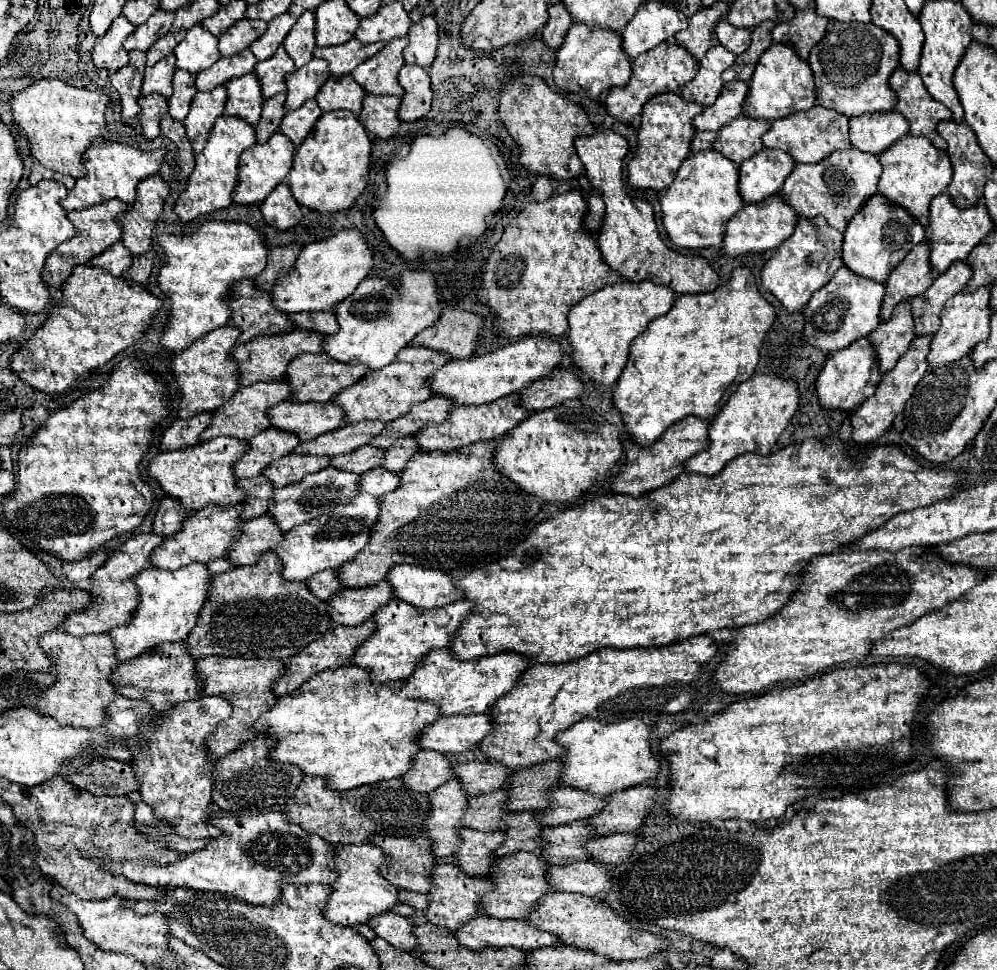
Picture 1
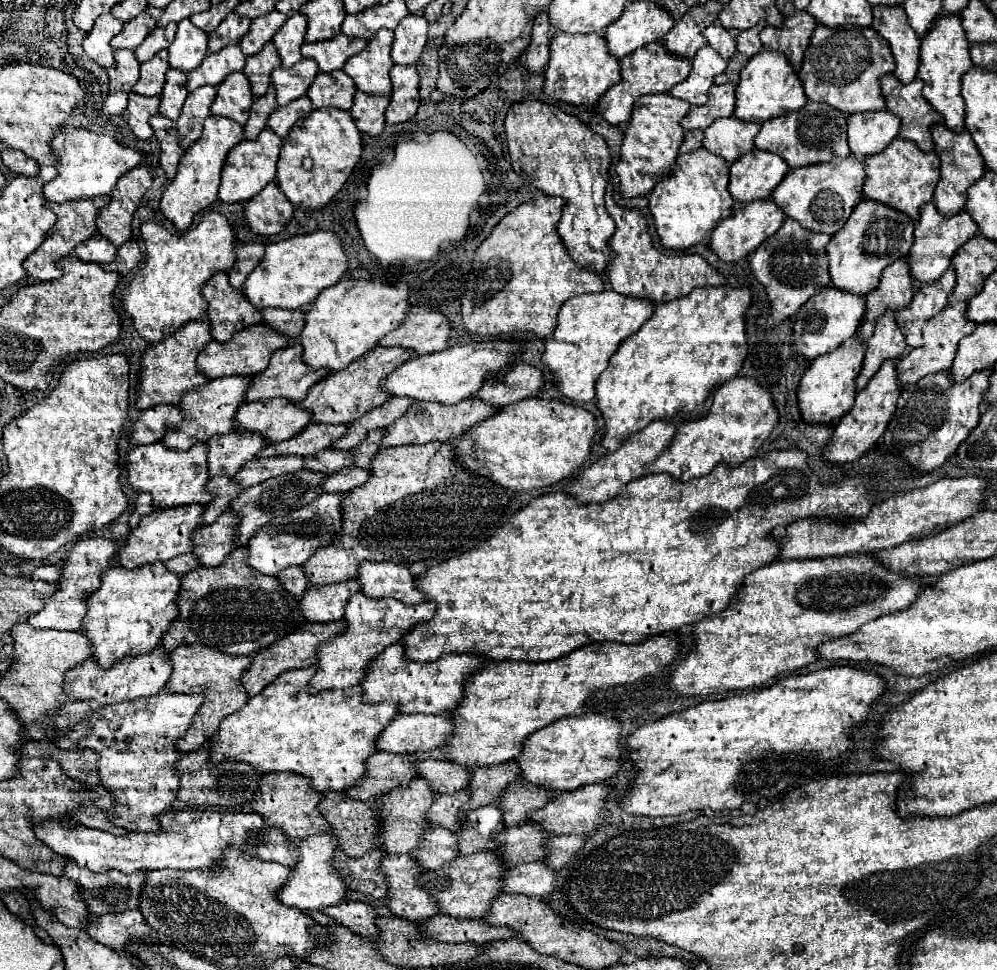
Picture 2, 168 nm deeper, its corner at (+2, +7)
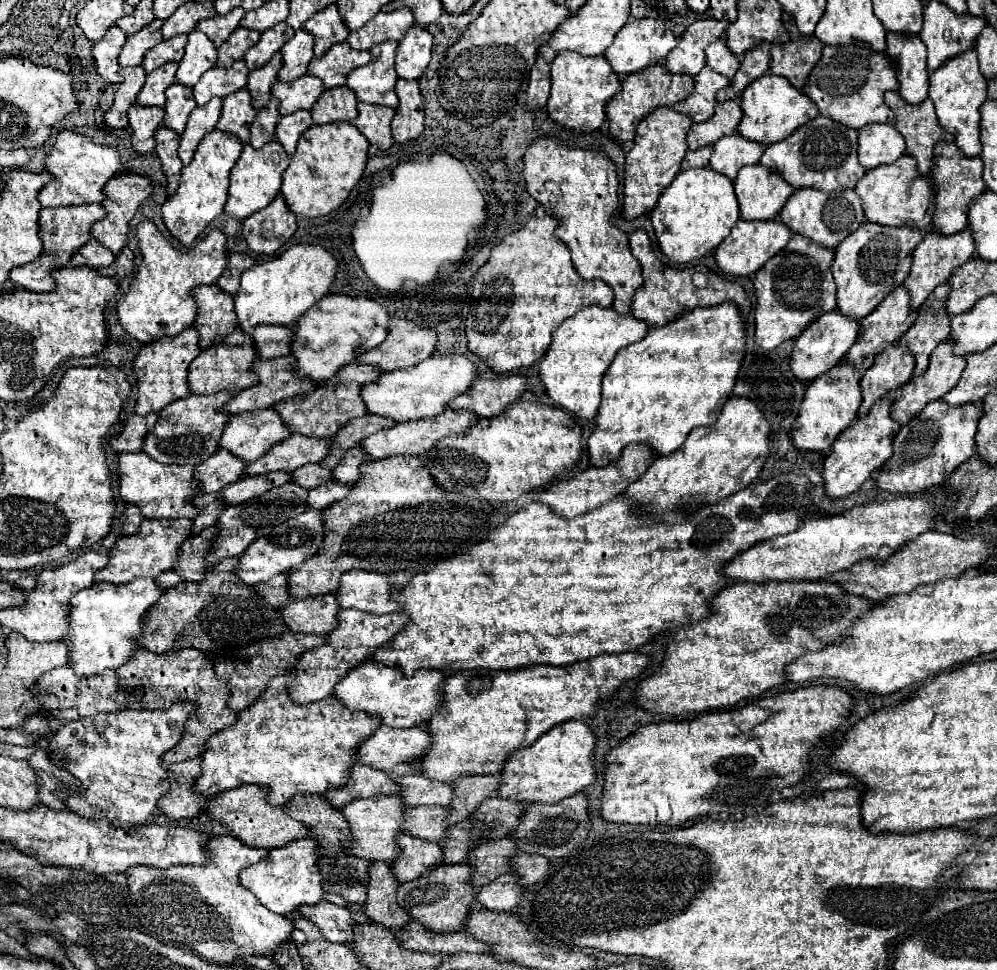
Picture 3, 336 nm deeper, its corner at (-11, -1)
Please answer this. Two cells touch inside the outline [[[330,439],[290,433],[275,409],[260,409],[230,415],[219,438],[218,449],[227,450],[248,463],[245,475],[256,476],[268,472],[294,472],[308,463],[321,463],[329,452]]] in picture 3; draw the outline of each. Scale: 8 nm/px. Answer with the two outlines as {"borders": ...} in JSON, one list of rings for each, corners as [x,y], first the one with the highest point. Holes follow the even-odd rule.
{"borders":[[[[260,409],[230,415],[219,438],[218,449],[227,450],[245,463],[259,460],[290,435],[275,409]]],[[[290,433],[259,460],[248,463],[245,475],[268,472],[294,472],[308,463],[321,463],[329,452],[330,439]]]]}

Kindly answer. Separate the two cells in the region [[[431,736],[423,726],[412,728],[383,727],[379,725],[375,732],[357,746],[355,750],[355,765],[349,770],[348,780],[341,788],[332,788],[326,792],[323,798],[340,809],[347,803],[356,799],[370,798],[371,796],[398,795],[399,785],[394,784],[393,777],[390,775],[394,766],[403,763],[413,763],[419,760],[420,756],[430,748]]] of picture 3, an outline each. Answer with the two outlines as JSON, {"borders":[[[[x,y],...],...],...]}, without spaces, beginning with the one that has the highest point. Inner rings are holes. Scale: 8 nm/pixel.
{"borders":[[[[379,725],[375,732],[363,739],[354,754],[356,763],[390,774],[393,767],[402,762],[415,764],[420,756],[423,756],[423,753],[430,748],[430,744],[431,736],[423,726],[395,728]]],[[[355,763],[349,770],[345,785],[341,788],[332,788],[323,795],[323,798],[326,798],[335,808],[340,809],[356,799],[378,795],[398,795],[399,789],[399,785],[394,784],[390,774]]]]}

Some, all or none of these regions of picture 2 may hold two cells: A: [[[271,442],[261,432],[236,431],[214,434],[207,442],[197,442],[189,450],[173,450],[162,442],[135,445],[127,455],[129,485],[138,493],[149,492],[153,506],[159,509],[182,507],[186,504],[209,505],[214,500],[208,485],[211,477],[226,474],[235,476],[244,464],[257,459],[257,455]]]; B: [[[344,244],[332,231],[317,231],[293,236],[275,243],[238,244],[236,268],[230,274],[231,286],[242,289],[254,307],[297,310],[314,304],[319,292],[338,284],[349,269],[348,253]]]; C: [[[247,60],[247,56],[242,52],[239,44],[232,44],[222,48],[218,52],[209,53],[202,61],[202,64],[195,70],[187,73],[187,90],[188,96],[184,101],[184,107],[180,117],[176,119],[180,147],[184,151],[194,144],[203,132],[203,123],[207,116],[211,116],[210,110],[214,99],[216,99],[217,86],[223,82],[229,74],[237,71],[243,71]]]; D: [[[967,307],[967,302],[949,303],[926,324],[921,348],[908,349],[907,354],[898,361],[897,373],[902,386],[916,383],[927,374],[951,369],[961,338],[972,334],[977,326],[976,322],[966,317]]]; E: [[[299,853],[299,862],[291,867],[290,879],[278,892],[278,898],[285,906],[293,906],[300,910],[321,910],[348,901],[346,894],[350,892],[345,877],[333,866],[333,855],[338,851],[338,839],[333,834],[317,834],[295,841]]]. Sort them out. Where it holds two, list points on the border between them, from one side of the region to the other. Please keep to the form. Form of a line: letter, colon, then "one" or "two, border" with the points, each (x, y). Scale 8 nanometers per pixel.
A: two, border (207, 442), (206, 461), (208, 473), (211, 476)
B: two, border (267, 245), (265, 247), (265, 254), (247, 276), (241, 288)
C: two, border (216, 87), (205, 84), (189, 92)
D: one
E: one

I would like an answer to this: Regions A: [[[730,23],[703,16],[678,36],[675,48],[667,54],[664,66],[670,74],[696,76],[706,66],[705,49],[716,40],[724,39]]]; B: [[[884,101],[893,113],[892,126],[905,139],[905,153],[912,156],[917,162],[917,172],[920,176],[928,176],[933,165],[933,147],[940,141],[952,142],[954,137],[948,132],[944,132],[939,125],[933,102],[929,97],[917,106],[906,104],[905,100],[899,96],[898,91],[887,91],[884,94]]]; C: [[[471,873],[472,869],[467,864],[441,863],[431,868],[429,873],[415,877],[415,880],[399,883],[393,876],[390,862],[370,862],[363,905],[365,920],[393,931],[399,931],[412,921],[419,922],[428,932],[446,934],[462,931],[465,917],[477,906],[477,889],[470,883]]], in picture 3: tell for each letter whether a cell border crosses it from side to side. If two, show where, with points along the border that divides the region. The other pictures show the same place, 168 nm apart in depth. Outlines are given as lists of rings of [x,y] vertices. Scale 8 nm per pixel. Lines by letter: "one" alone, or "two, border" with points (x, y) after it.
A: one
B: one
C: two, border (399, 883), (395, 888), (395, 902), (411, 916), (412, 920)

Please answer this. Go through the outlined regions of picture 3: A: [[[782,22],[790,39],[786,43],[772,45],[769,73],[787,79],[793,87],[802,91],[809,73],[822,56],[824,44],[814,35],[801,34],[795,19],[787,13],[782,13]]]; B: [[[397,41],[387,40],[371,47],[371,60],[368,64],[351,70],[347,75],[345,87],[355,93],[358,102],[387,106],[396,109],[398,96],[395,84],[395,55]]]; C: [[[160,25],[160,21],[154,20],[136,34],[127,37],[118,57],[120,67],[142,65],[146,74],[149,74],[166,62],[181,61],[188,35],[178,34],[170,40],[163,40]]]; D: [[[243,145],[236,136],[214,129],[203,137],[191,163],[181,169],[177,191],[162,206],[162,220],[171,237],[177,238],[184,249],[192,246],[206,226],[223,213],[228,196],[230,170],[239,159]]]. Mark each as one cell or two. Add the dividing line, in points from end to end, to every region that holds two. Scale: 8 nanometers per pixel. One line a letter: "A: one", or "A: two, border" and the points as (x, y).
A: one
B: one
C: two, border (162, 41), (159, 41), (144, 54), (142, 64)
D: one

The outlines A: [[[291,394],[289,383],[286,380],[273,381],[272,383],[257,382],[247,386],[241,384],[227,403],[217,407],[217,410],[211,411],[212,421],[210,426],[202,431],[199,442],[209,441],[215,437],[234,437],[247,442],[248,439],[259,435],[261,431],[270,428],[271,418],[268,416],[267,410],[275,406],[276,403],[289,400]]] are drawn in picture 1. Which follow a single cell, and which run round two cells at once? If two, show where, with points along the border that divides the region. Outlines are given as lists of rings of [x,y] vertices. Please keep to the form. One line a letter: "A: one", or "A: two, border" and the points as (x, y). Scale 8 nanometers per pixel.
A: one

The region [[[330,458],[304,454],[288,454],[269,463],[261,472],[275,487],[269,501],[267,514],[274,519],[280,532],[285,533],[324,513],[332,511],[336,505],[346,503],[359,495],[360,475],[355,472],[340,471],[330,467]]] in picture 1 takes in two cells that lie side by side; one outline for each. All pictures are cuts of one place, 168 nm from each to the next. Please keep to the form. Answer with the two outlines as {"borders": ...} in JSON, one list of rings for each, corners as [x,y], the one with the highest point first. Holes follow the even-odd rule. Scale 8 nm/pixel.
{"borders":[[[[288,454],[273,463],[269,463],[261,475],[264,475],[275,488],[285,487],[290,483],[300,481],[306,475],[317,473],[317,471],[329,467],[330,458],[327,456]]],[[[326,467],[300,479],[296,483],[290,483],[285,487],[275,488],[273,497],[269,501],[267,514],[274,519],[280,532],[285,533],[294,527],[303,525],[312,519],[318,519],[324,513],[332,511],[336,505],[346,503],[351,498],[359,495],[360,475],[355,472],[340,471],[339,468]]]]}

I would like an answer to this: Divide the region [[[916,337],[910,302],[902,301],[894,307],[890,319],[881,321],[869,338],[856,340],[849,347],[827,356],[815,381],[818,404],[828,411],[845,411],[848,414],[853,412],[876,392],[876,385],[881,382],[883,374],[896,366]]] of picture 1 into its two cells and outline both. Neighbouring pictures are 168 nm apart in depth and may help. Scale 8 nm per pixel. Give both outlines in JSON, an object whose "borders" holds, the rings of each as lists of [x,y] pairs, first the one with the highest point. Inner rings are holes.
{"borders":[[[[902,301],[894,307],[890,319],[881,321],[869,336],[869,341],[875,349],[880,373],[885,374],[892,370],[916,337],[910,302]]],[[[869,338],[856,340],[849,347],[827,356],[827,361],[815,381],[818,404],[828,411],[845,411],[850,414],[876,392],[876,385],[881,382],[882,376]]]]}

